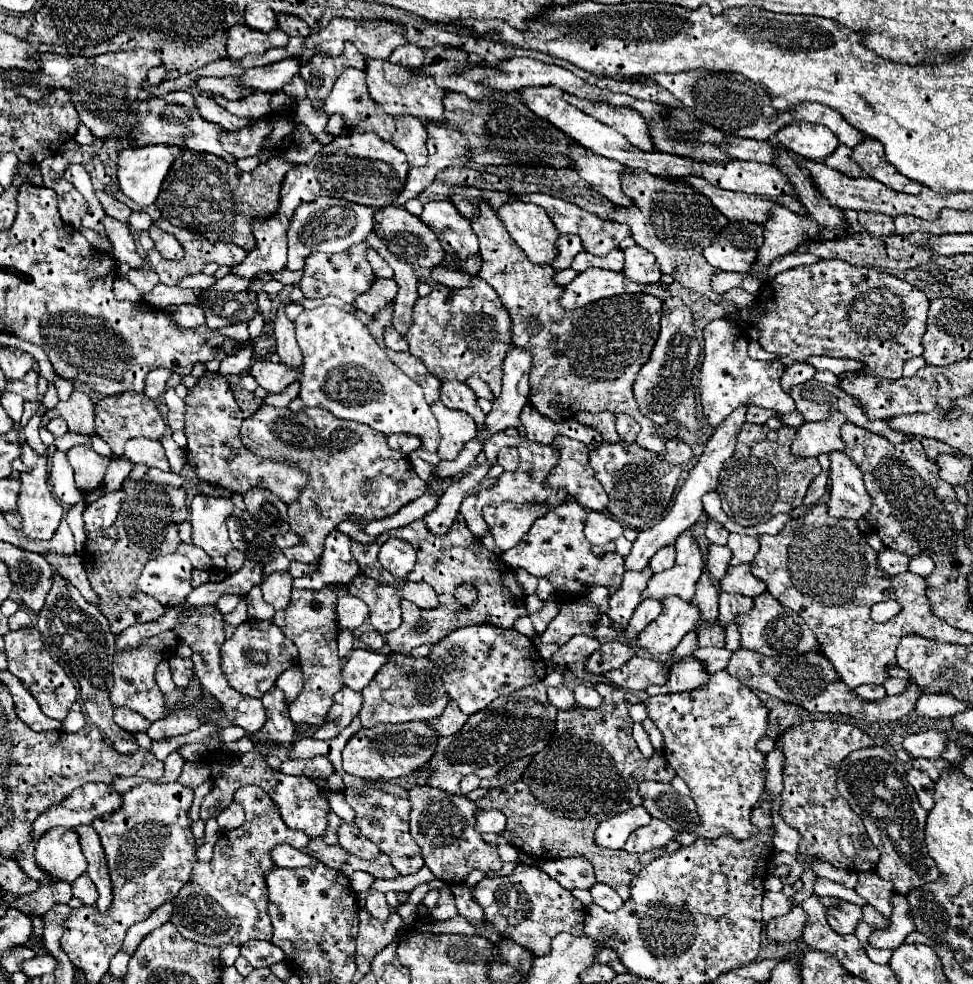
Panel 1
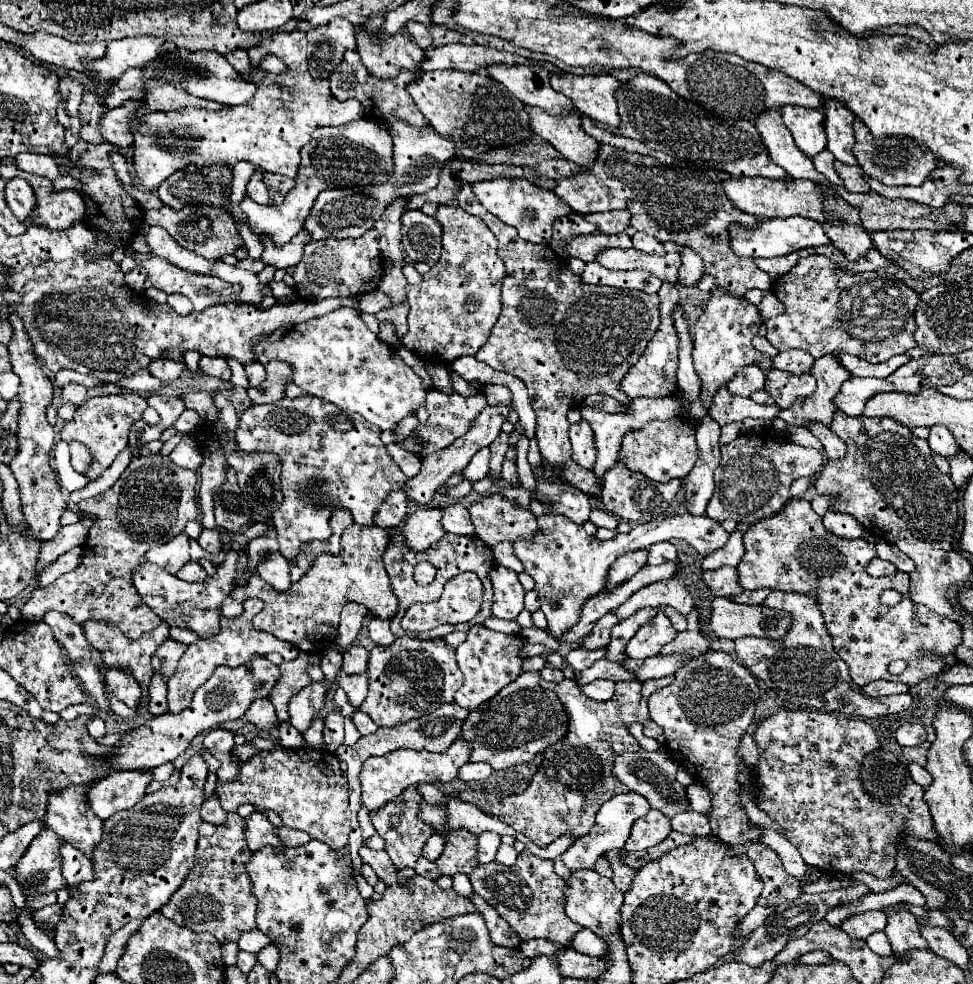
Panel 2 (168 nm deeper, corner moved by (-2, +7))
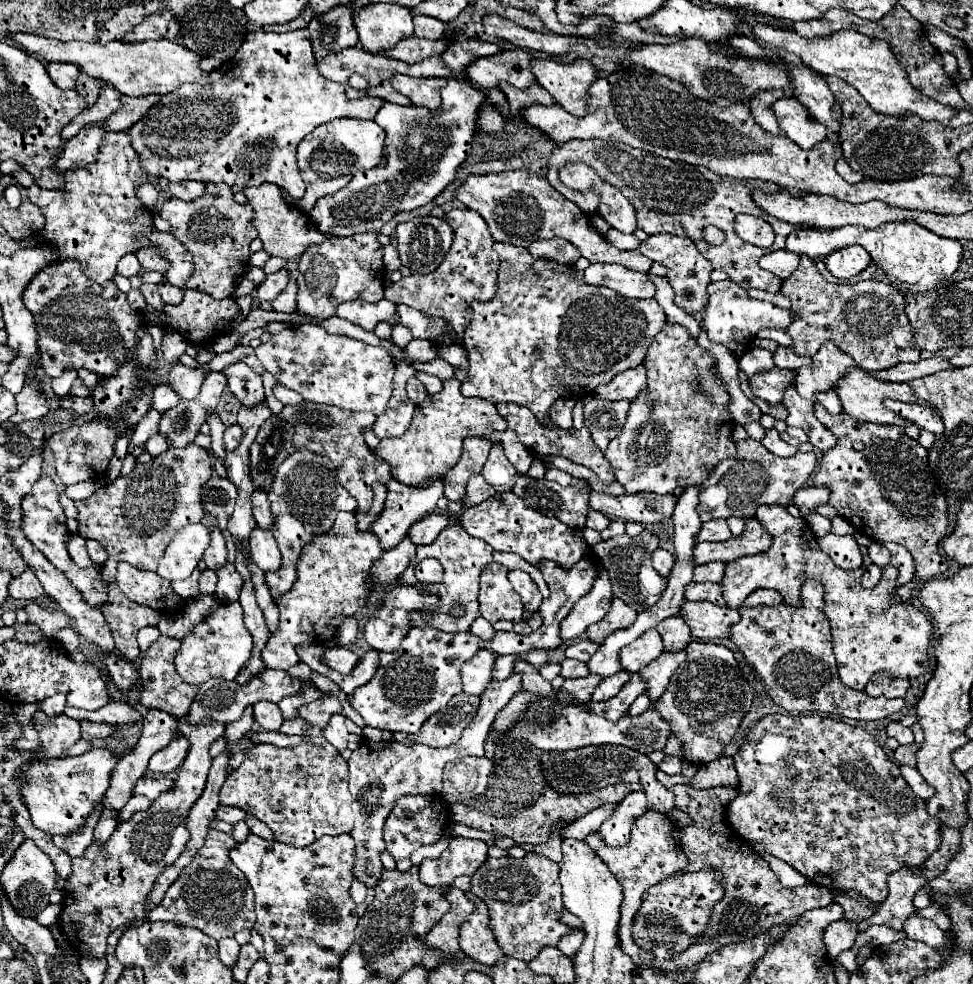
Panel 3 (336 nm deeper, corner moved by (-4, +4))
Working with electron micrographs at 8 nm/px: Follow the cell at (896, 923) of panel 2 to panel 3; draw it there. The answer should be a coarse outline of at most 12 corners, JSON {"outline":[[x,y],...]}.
{"outline":[[920,867],[888,877],[888,897],[858,925],[888,925],[896,931],[916,911],[912,899],[926,885]]}

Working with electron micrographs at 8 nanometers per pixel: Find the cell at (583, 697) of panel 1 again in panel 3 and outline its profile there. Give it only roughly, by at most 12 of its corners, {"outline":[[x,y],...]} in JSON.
{"outline":[[628,673],[606,677],[592,693],[592,701],[606,701],[618,695]]}

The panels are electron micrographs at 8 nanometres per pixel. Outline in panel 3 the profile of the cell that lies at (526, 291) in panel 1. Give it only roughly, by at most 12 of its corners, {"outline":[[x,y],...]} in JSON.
{"outline":[[494,243],[466,397],[554,429],[638,367],[666,313]]}

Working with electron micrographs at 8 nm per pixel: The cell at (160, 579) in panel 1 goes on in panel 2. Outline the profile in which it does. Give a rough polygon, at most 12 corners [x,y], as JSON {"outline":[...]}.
{"outline":[[182,532],[152,548],[146,558],[176,574],[190,562],[190,538]]}

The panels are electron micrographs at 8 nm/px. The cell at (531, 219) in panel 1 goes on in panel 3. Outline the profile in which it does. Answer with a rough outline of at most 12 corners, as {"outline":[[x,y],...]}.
{"outline":[[530,171],[468,175],[456,195],[496,241],[562,237],[590,263],[648,273]]}

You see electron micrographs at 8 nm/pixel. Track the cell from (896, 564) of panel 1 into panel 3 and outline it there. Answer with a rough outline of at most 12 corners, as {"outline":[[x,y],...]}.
{"outline":[[870,565],[862,575],[864,587],[876,587],[884,569]]}

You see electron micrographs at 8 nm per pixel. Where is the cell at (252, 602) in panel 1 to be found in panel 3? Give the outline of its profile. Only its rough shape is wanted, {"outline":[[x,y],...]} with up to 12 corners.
{"outline":[[238,601],[222,603],[176,653],[182,681],[232,681],[252,651]]}

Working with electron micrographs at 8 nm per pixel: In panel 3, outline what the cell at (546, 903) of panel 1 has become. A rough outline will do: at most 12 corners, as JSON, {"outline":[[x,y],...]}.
{"outline":[[490,859],[472,875],[508,957],[578,931],[560,921],[558,865]]}

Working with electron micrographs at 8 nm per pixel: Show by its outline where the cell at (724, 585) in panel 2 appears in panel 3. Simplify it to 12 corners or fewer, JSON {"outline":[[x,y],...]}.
{"outline":[[696,583],[686,587],[688,601],[726,605],[720,583]]}

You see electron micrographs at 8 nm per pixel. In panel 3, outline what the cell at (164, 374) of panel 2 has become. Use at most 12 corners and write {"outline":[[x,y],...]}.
{"outline":[[164,333],[162,357],[178,363],[186,341],[176,333]]}

